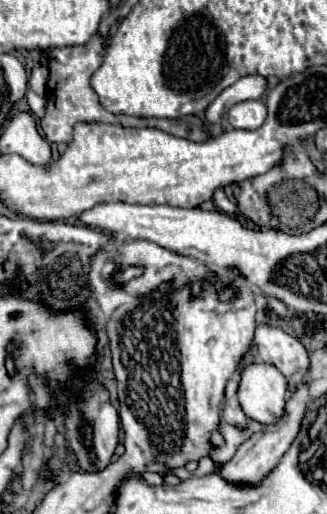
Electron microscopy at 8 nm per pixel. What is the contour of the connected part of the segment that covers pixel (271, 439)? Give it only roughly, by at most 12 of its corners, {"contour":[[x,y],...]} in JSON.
{"contour":[[309,382],[279,422],[243,442],[221,476],[259,484],[289,450],[311,402]]}

